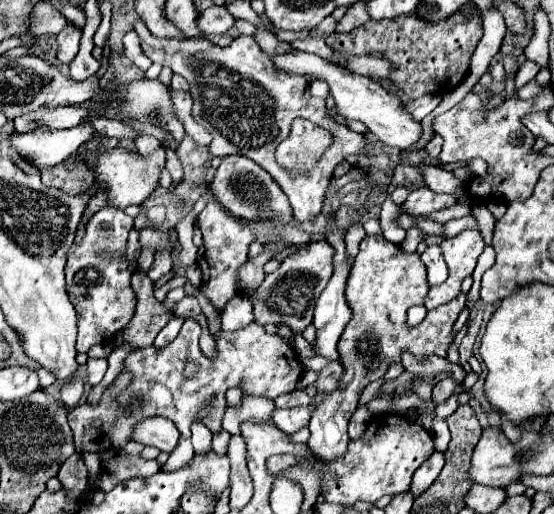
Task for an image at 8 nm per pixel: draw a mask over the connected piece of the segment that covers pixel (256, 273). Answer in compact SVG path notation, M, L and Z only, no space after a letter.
M228 155L222 159L220 167L216 169L216 175L214 175L214 181L212 181L212 195L222 203L222 207L226 211L230 211L234 217L246 221L246 223L262 223L262 221L268 221L270 219L270 225L274 229L280 229L282 235L280 237L274 237L270 239L268 243L268 249L250 259L246 263L246 267L240 269L240 291L242 293L252 293L256 291L256 287L264 281L264 263L272 257L276 257L278 253L282 253L286 247L290 245L306 245L312 241L312 235L306 233L306 231L300 231L300 229L294 229L290 225L292 221L292 207L290 207L290 201L288 197L284 195L284 191L278 187L278 183L258 165L254 163L252 159L248 157L240 157L240 155Z

